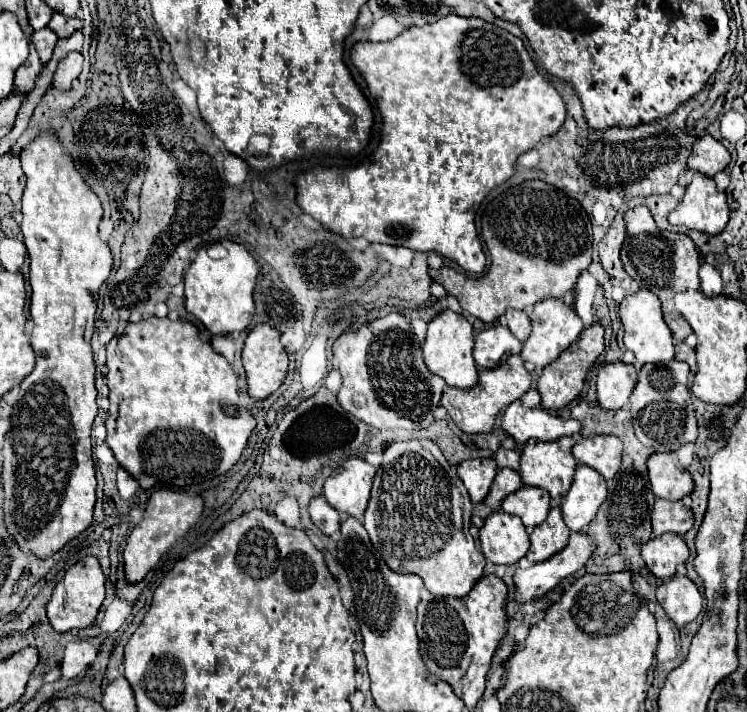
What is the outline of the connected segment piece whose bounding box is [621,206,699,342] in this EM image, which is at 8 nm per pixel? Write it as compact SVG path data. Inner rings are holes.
M635 206L625 212L625 224L627 224L627 238L621 248L621 262L625 266L625 272L635 280L635 276L641 276L641 286L653 290L663 308L663 318L673 332L673 338L677 342L683 342L691 334L691 326L687 320L673 310L673 296L681 290L699 290L699 252L693 240L689 240L685 234L675 232L663 232L657 228L651 212L645 206Z

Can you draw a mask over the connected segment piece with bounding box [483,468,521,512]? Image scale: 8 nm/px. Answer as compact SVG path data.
M501 468L495 482L493 482L493 488L489 490L489 496L483 500L483 504L495 512L501 508L501 500L511 494L511 492L517 492L521 488L521 476L517 470L513 468Z

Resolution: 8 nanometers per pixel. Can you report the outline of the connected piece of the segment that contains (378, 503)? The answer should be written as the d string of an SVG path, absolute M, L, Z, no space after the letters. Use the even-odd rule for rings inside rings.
M403 440L387 446L365 520L373 546L393 572L421 576L433 596L467 596L485 568L485 556L467 532L471 512L465 486L435 442Z

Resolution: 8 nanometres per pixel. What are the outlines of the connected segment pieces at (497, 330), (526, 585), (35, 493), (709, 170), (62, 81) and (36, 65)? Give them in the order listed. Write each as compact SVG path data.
M501 324L487 326L483 332L475 334L475 346L473 346L473 358L479 368L495 368L505 356L519 354L521 342L517 342L509 328Z
M573 532L569 544L551 556L545 562L533 564L527 570L515 572L515 588L517 588L517 602L529 602L541 598L551 588L555 588L563 578L581 570L591 554L595 552L595 540L585 532Z
M41 134L21 152L21 166L27 176L23 192L21 232L29 252L29 282L33 320L31 348L37 356L35 370L21 382L19 400L11 414L11 430L3 446L3 522L11 540L25 552L41 560L61 550L69 540L85 532L93 522L95 506L95 466L91 458L91 426L97 416L95 360L91 352L91 336L95 330L97 292L109 278L113 258L107 242L99 238L101 202L75 170L71 156L53 134Z
M709 134L701 136L693 144L693 150L689 156L689 168L697 170L705 176L711 176L711 178L717 172L725 170L729 166L729 162L731 162L731 154L727 152L727 148Z
M71 52L69 56L65 56L59 62L57 72L53 74L53 88L69 90L71 82L81 74L81 66L83 66L83 56L79 52Z
M31 52L31 60L29 60L31 64L29 64L29 68L27 68L27 64L23 64L21 66L21 70L17 70L17 78L15 78L15 88L13 88L13 94L17 94L17 92L31 92L33 90L33 84L35 84L35 76L37 76L37 72L41 70L41 60L39 60L39 56L37 56L37 52Z

